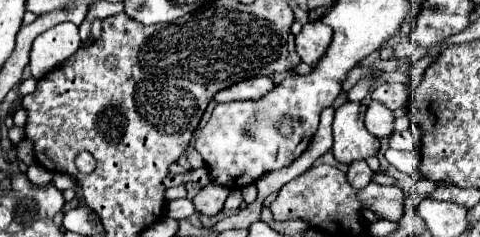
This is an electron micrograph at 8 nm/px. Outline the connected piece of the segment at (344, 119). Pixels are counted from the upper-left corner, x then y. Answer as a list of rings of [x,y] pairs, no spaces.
[[[343,103],[333,121],[333,155],[339,163],[353,163],[375,157],[379,139],[365,129],[363,103]]]

